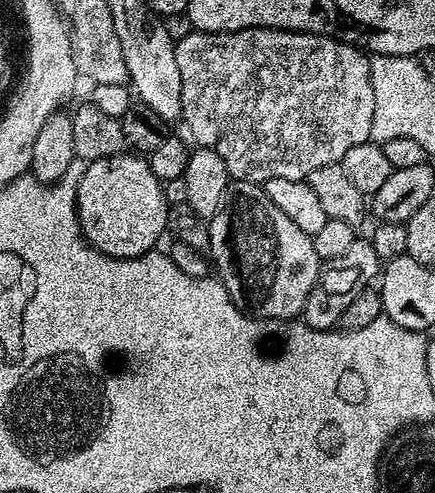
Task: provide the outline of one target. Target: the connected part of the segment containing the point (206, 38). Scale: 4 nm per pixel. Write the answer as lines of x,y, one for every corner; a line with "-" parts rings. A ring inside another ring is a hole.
240,29
239,31
231,31
230,33
203,33
200,31
192,31
185,38
179,39
174,47
175,60
179,65
181,89
182,109
180,120
185,121
185,125
189,128
191,136
197,140
196,144
202,149
210,149
215,151
215,155
219,155
219,159
223,159
223,163
227,163
227,171
230,178
234,181
252,181
254,183
264,183
267,179
295,179
303,181
308,179
311,171
317,170
319,167
327,167
328,165
336,165
342,159
343,155
347,155
347,151
351,151
351,147
355,147
359,143
370,140
371,121
374,114
374,92
371,89
371,67
370,58
366,56
362,50
356,45
350,45
347,41
342,41
336,37
324,37
323,35
315,35
314,33
291,33
288,29

